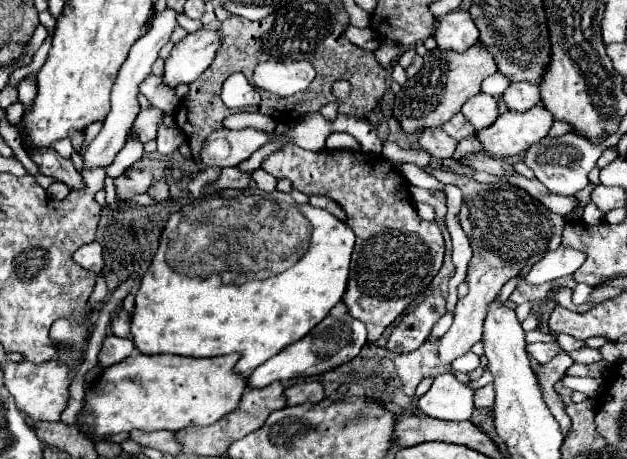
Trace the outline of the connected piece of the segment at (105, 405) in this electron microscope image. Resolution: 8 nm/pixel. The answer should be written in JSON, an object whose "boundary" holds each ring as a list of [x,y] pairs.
{"boundary":[[[171,354],[129,356],[121,364],[109,366],[97,380],[97,384],[87,390],[87,404],[79,414],[79,428],[87,432],[93,440],[103,440],[111,434],[131,432],[131,430],[177,432],[187,426],[209,426],[239,408],[241,396],[245,392],[245,376],[235,372],[235,364],[239,358],[241,356],[237,354],[227,354],[217,358],[183,358]]]}

